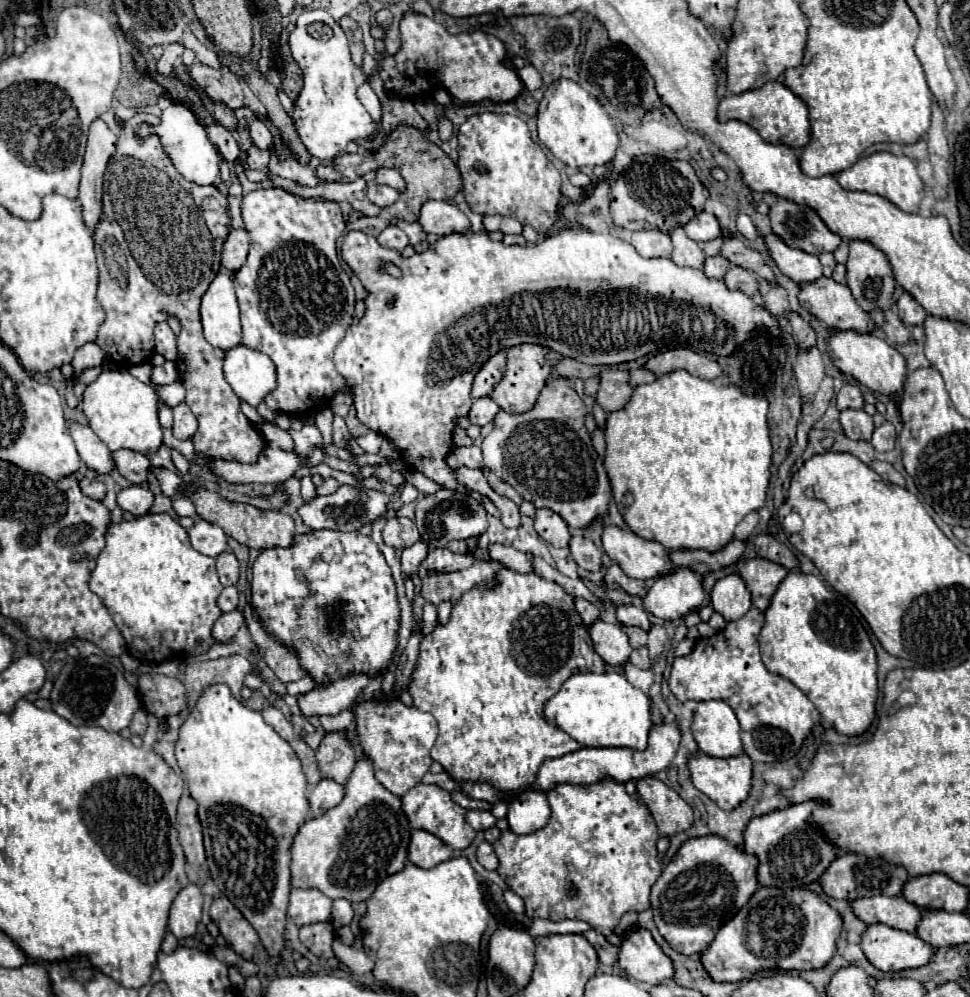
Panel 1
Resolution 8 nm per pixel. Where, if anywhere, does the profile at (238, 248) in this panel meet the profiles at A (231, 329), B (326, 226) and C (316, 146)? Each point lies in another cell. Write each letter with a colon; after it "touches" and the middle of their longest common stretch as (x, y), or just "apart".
A: touches (227, 270)
B: touches (247, 250)
C: apart

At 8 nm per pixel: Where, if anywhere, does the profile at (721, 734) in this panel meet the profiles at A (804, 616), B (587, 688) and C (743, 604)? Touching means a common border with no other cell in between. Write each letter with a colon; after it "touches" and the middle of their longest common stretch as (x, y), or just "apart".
A: apart
B: apart
C: apart

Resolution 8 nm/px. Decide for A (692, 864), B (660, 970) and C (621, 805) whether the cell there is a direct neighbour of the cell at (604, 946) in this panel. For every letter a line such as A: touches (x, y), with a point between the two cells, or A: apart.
A: apart
B: touches (617, 956)
C: touches (599, 932)

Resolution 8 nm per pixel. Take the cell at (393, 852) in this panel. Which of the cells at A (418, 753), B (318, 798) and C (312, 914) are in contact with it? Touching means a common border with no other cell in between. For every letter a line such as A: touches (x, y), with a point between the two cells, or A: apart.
A: touches (379, 780)
B: touches (332, 806)
C: touches (315, 888)

